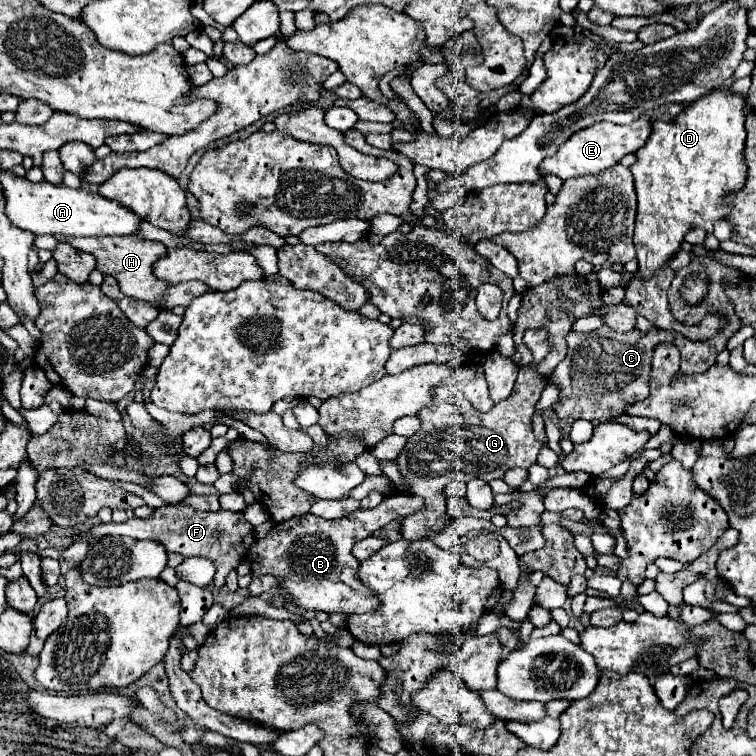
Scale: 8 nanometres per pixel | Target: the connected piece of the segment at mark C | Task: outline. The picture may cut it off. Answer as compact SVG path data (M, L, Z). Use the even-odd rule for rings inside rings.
M602 326L586 334L570 331L566 341L570 356L566 356L560 362L560 370L552 374L552 380L560 382L562 388L562 394L554 404L558 420L572 424L578 418L598 418L604 422L604 418L620 416L628 404L648 398L652 354L656 344L668 342L668 332L660 328L652 328L646 334L640 330L616 332L608 326Z

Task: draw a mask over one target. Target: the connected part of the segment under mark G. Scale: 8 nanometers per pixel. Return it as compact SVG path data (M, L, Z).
M520 368L510 398L496 404L486 414L480 414L476 408L472 408L468 404L468 400L464 398L462 390L458 390L458 386L440 384L434 388L434 396L432 396L434 402L416 414L422 422L420 430L408 438L404 450L396 458L398 470L400 470L400 474L404 478L404 486L406 486L404 492L408 496L422 496L424 498L424 506L420 510L416 510L414 514L400 520L400 532L402 532L404 540L410 540L410 542L412 540L424 540L424 538L428 538L430 532L440 532L448 526L450 516L446 514L446 500L444 500L442 490L452 480L468 482L468 480L480 478L480 480L490 482L494 478L504 478L504 472L510 468L530 468L536 462L536 456L542 448L542 442L532 432L532 414L534 414L536 402L540 400L540 392L544 386L546 386L546 378L540 376L534 368Z

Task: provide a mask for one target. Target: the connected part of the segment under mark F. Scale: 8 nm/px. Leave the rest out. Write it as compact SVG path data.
M176 504L176 506L162 506L156 508L152 516L148 518L128 518L126 522L108 522L108 524L98 524L90 528L88 532L80 532L74 536L74 540L86 540L86 542L98 542L104 536L130 536L136 540L156 540L166 546L166 552L178 552L182 556L202 556L214 562L216 574L214 574L214 584L218 588L224 586L224 578L230 570L234 570L244 558L248 548L252 546L254 534L250 524L244 520L242 512L226 512L226 510L216 510L216 512L196 512L194 508L186 504Z

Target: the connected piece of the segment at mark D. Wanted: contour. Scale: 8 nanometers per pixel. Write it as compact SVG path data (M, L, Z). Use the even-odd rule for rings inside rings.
M724 86L686 106L670 122L652 120L652 134L648 136L646 144L634 152L636 162L630 166L638 200L634 230L634 246L640 262L638 278L650 278L656 270L660 270L662 264L666 264L670 256L674 256L674 252L680 248L690 226L702 226L706 232L712 232L714 222L722 220L728 214L730 206L724 202L724 198L730 190L738 190L744 186L744 108L744 96Z

